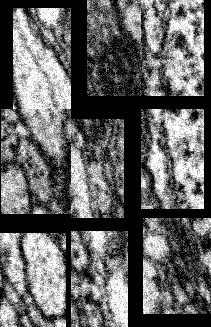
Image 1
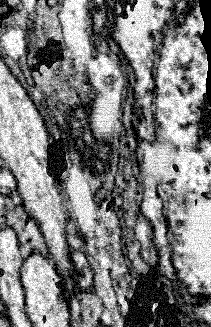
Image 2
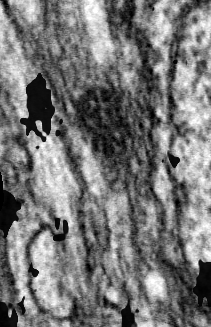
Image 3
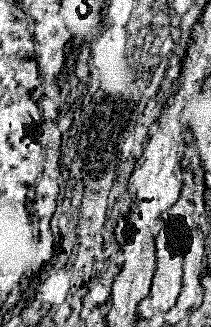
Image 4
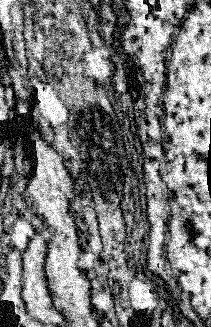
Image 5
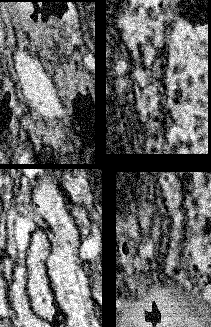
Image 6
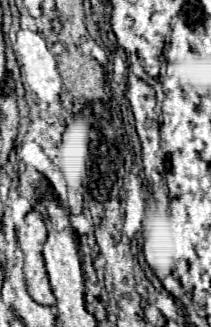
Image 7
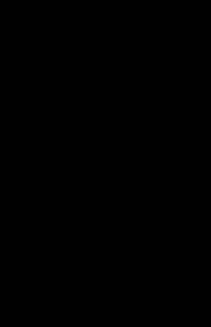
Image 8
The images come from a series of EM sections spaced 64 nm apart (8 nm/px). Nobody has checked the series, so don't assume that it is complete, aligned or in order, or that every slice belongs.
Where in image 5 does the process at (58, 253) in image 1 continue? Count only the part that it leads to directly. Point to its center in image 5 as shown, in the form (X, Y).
(37, 296)

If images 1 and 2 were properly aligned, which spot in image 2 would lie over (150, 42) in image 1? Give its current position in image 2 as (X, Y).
(142, 93)

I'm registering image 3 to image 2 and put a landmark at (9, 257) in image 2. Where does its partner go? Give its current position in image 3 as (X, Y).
(19, 231)

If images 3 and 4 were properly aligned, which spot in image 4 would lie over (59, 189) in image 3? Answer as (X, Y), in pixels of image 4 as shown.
(151, 189)

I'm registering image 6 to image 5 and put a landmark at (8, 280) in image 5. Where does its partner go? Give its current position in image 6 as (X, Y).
(11, 278)

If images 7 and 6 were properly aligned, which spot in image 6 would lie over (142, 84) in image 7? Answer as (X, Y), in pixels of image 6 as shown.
(144, 84)

